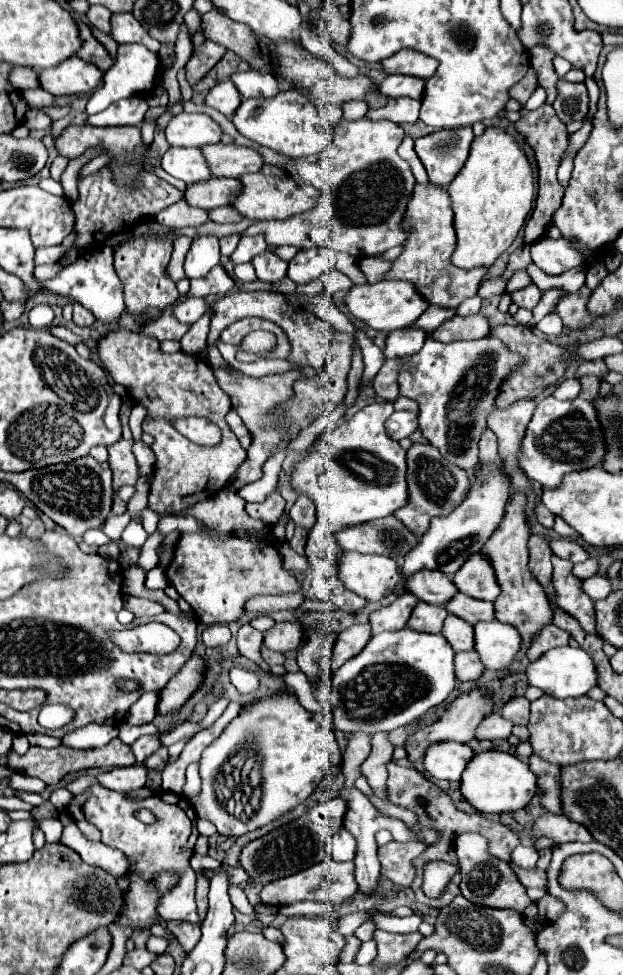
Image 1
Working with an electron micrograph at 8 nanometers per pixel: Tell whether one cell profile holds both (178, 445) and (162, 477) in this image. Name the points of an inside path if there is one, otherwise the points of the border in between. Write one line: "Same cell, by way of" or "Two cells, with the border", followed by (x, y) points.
Same cell, by way of (166, 476)

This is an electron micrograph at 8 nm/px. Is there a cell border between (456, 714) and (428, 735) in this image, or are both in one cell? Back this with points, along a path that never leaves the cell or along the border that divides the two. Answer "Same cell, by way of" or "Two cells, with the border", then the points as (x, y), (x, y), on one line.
Same cell, by way of (444, 729)

